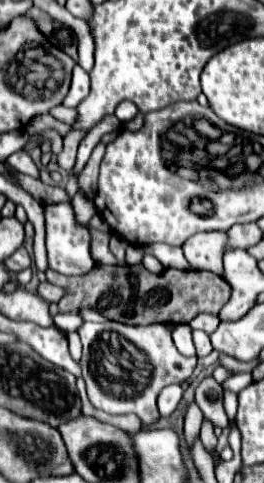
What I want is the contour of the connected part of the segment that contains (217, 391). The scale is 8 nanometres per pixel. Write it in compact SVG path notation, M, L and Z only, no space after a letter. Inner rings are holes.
M205 377L195 389L195 403L201 407L203 415L217 427L229 427L229 419L223 407L223 387L213 377Z

